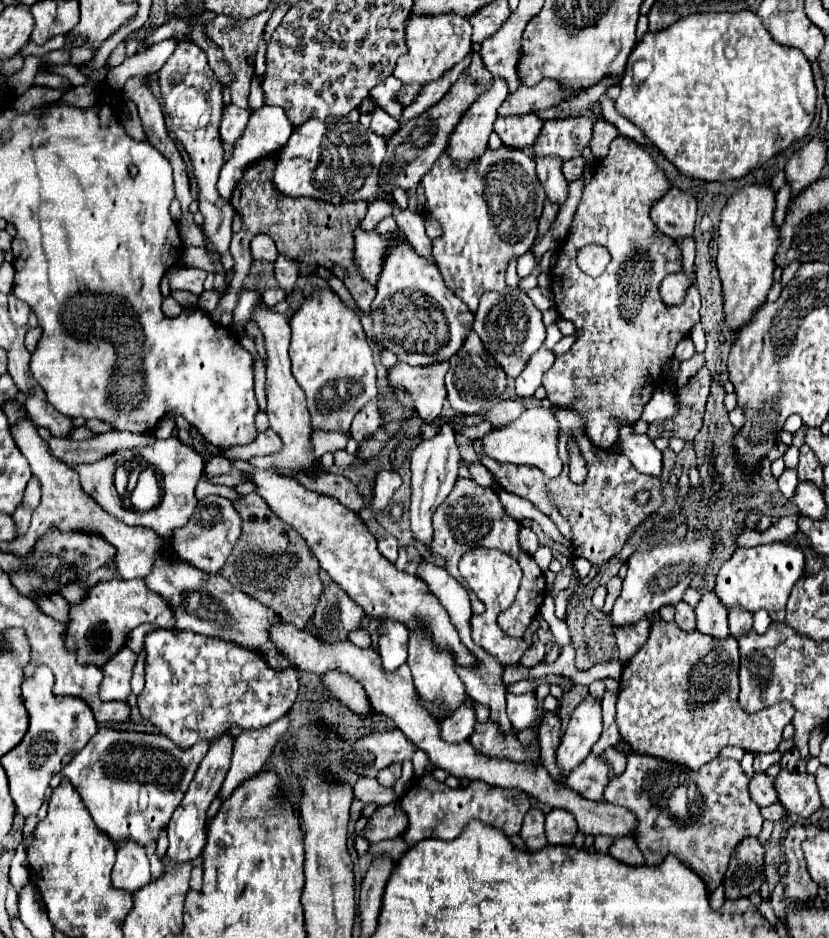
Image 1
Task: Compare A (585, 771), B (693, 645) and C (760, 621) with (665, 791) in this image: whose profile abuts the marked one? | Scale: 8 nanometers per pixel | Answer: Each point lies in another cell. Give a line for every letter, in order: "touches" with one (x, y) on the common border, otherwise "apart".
A: touches (605, 786)
B: touches (673, 761)
C: apart

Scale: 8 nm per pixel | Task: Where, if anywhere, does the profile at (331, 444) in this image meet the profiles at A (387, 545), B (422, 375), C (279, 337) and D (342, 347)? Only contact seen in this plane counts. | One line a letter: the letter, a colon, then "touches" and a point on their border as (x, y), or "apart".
A: apart
B: apart
C: touches (311, 446)
D: touches (332, 431)

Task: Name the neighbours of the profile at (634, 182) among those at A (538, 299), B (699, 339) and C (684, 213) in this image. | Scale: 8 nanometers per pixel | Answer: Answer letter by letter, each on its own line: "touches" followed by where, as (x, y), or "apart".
A: touches (552, 297)
B: touches (692, 326)
C: touches (653, 221)

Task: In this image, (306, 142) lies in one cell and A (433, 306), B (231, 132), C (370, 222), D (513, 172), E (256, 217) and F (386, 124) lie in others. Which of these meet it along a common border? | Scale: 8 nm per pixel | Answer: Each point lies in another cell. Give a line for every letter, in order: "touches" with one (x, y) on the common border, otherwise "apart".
A: touches (415, 248)
B: apart
C: touches (385, 202)
D: touches (431, 249)
E: touches (293, 196)
F: touches (377, 133)

